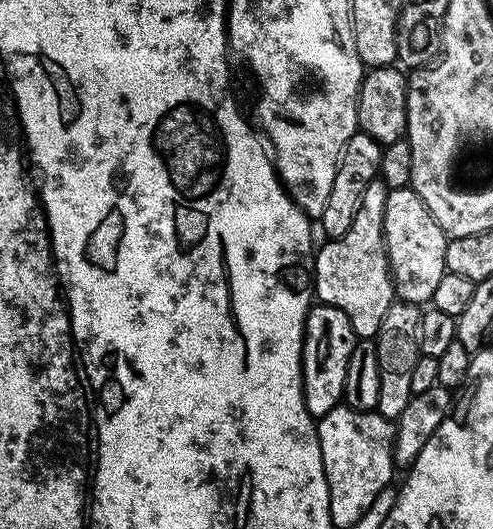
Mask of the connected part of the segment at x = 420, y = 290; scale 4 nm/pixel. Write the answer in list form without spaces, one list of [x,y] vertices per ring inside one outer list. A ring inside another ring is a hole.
[[[394,188],[390,189],[387,206],[384,207],[384,238],[385,238],[385,248],[388,250],[389,258],[389,270],[393,274],[393,287],[395,289],[396,295],[407,301],[409,304],[415,304],[418,306],[425,306],[430,303],[435,294],[435,286],[439,286],[439,278],[443,278],[445,271],[445,260],[446,260],[446,246],[448,244],[449,238],[445,229],[441,228],[440,224],[435,220],[434,216],[429,212],[430,205],[421,199],[412,190],[412,188]]]

